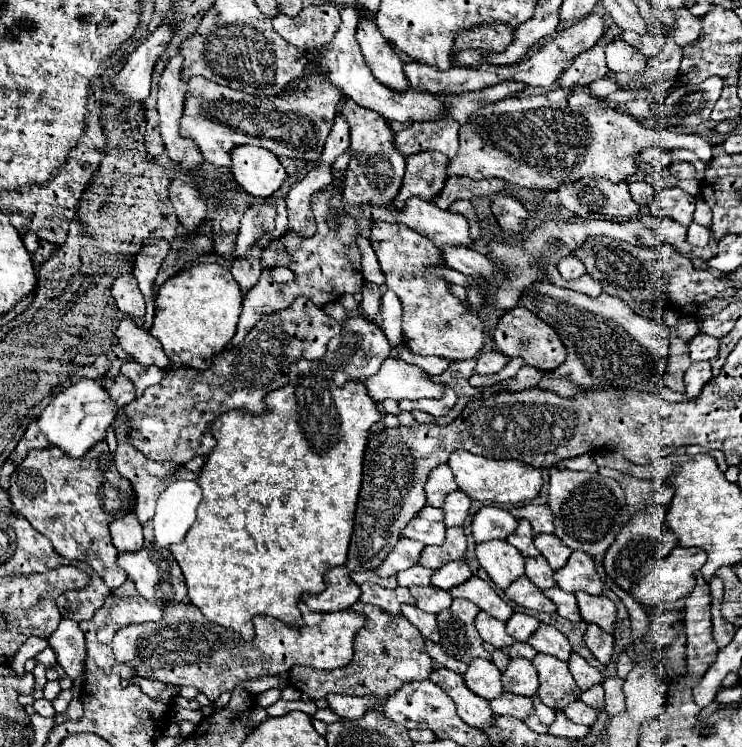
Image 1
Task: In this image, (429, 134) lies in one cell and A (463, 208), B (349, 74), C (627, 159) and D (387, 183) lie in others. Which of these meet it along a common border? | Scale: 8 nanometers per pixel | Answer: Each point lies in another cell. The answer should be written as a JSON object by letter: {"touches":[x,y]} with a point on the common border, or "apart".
{"A":"apart","B":{"touches":[439,120]},"C":{"touches":[458,142]},"D":{"touches":[397,149]}}

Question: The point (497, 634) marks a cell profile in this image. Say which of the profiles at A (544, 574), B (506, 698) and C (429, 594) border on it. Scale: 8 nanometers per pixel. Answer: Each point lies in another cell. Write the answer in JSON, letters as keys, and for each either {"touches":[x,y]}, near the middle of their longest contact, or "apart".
{"A":"apart","B":"apart","C":"apart"}

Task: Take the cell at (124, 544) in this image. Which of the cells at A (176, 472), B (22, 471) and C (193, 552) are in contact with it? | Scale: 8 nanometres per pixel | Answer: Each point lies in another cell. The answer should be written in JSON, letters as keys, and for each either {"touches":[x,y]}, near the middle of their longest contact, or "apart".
{"A":{"touches":[137,518]},"B":{"touches":[109,531]},"C":"apart"}

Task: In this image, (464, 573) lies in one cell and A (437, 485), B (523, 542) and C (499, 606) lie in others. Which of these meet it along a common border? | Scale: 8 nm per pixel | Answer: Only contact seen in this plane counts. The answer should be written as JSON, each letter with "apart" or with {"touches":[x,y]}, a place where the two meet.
{"A":"apart","B":"apart","C":{"touches":[461,583]}}

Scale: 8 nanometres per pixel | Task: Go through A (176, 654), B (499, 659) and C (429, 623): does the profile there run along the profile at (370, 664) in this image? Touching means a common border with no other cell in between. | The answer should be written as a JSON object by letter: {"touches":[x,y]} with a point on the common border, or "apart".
{"A":{"touches":[352,648]},"B":"apart","C":{"touches":[412,624]}}

